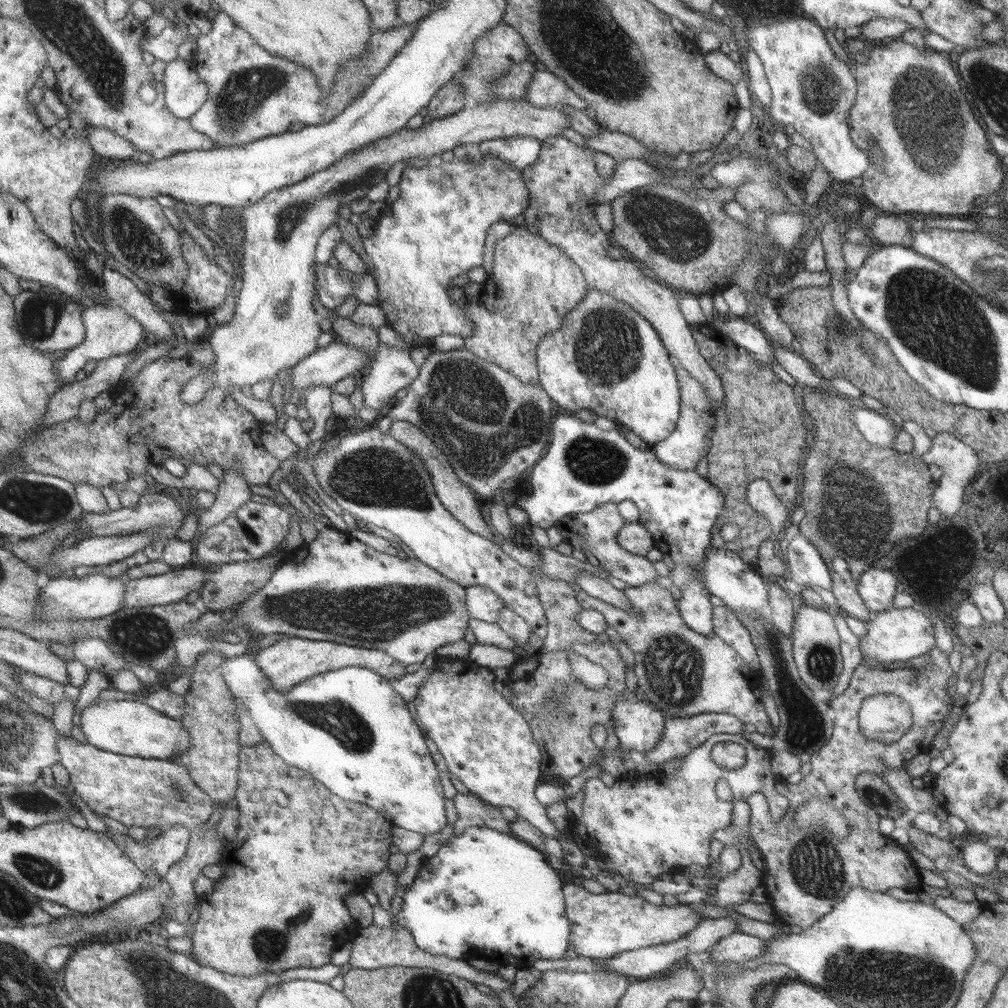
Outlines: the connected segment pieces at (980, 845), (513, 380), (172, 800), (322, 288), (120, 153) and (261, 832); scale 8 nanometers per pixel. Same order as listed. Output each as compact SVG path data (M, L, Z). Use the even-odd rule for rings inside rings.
M984 842L964 843L960 845L960 857L964 865L977 875L991 874L997 870L1001 854Z
M461 348L451 352L432 351L420 366L419 376L408 387L406 396L394 401L386 413L393 421L406 421L423 429L448 457L460 480L480 496L494 498L502 492L502 485L508 478L518 477L528 466L534 466L542 458L550 436L550 422L554 418L554 401L539 384L525 384L498 364L481 360Z
M58 734L56 744L59 745L60 764L66 768L70 775L69 791L80 796L92 811L98 816L112 818L126 827L146 828L158 826L171 828L182 824L193 830L208 824L214 815L212 799L204 793L195 781L192 781L190 772L185 765L171 760L142 759L135 756L122 756L120 753L106 752L92 744L82 743L74 738Z
M316 264L316 287L318 287L318 294L320 302L334 311L347 299L347 296L354 295L360 304L378 305L379 299L377 298L378 290L375 283L375 278L365 273L354 274L339 266L334 267L329 264Z
M90 128L90 148L101 157L117 161L134 161L138 155L132 141L106 128Z
M264 740L254 746L242 746L240 757L238 790L235 795L240 813L238 820L240 824L238 824L236 837L226 841L223 846L220 862L226 868L224 877L215 881L212 893L204 893L198 899L197 907L201 912L201 917L194 928L190 956L200 965L232 976L256 976L266 972L282 972L290 970L290 968L320 968L330 962L332 950L338 949L338 946L334 946L334 942L328 942L330 934L340 934L346 930L350 930L348 934L352 934L352 930L358 928L354 918L350 916L342 896L348 892L354 892L354 888L356 888L354 880L368 880L370 876L374 876L382 870L389 870L390 848L393 842L391 830L394 826L384 818L382 813L372 809L370 805L341 798L306 771L286 764L286 761L274 752L270 743Z

